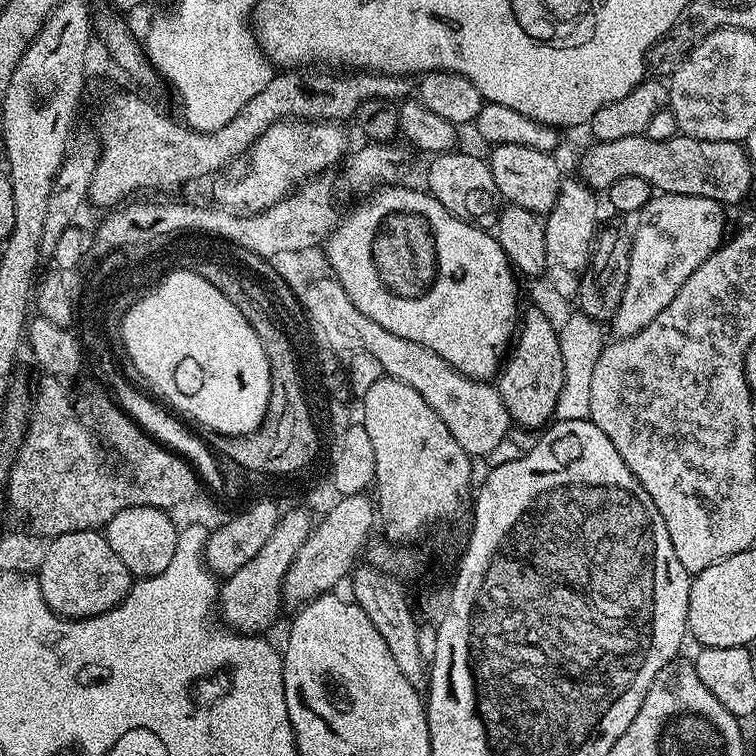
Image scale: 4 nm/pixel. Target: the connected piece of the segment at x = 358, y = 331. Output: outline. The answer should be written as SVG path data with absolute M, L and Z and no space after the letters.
M335 278L312 280L302 293L302 305L307 316L307 327L311 339L317 345L324 345L336 354L363 354L378 358L385 373L396 380L406 382L426 398L426 402L446 422L450 434L454 434L454 442L462 446L473 458L492 452L504 440L510 429L508 411L502 402L500 393L491 383L472 380L462 375L458 369L452 368L434 350L422 346L418 342L410 342L406 338L398 338L398 334L390 334L378 326L342 290L340 281Z

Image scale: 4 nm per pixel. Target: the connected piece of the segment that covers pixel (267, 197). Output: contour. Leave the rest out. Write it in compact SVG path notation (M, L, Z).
M279 120L252 143L241 159L233 160L211 181L213 201L230 212L265 212L301 184L324 174L331 164L341 163L348 140L340 128L331 120Z

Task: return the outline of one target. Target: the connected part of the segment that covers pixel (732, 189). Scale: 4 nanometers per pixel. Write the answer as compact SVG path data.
M645 134L642 136L631 136L630 138L618 138L615 142L596 142L591 146L593 148L580 160L580 172L578 172L578 176L579 179L583 180L584 183L593 190L606 190L610 186L614 186L614 182L618 182L618 178L646 178L648 185L657 193L667 194L669 196L697 196L698 198L710 198L725 206L742 203L752 192L752 176L754 176L754 170L750 166L748 150L744 147L743 143L734 140L699 140L693 136L677 134L674 138L666 138L662 142L658 142L655 138L650 138Z

